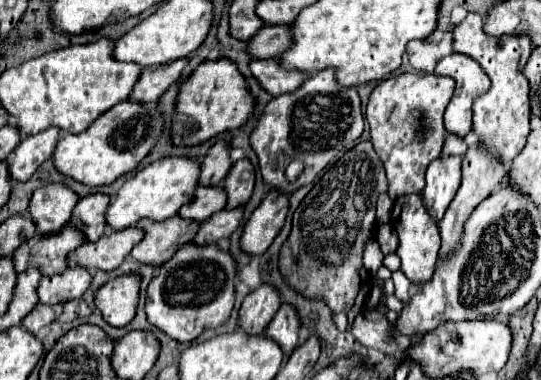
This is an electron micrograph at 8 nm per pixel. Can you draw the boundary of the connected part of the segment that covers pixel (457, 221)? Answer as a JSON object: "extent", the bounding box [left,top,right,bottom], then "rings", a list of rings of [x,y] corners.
{"extent":[440,144,506,260],"rings":[[[478,144],[470,146],[468,152],[464,154],[462,160],[462,184],[456,192],[456,198],[452,200],[450,208],[446,210],[444,220],[440,222],[440,236],[442,236],[442,248],[440,248],[440,260],[444,260],[462,240],[462,232],[464,232],[464,222],[468,220],[468,216],[474,212],[474,208],[486,200],[494,190],[500,188],[500,184],[506,178],[506,168],[502,162],[490,158],[490,154],[482,154],[482,150],[478,150]]]}

